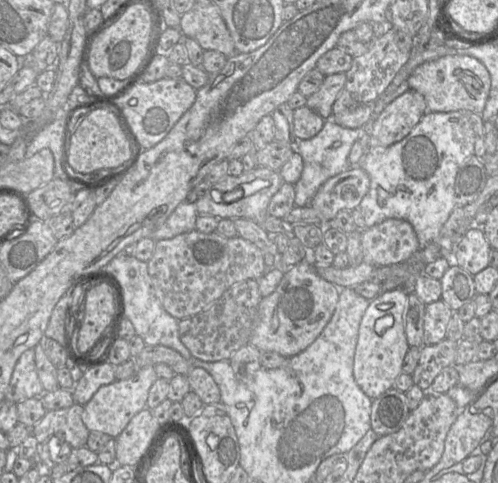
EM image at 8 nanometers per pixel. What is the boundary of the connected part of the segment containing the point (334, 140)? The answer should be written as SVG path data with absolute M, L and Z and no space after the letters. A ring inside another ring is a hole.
M326 119L322 130L311 139L296 137L291 142L294 153L301 155L303 159L303 171L295 187L295 206L305 207L317 193L318 189L330 178L344 172L349 168L348 156L354 142L369 130L369 125L361 128L344 128L332 119Z

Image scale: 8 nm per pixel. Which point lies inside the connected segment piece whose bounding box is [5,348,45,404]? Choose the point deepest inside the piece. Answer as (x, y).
(24, 384)

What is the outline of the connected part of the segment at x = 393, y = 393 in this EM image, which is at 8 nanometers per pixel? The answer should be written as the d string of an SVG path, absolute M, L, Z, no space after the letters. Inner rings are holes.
M391 388L372 400L371 428L378 436L398 431L410 414L405 392Z

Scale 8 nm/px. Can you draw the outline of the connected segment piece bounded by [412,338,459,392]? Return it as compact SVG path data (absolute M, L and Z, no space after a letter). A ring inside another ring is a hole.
M444 339L434 345L424 345L420 349L420 358L412 378L415 385L423 391L430 391L436 376L448 366L455 364L459 342Z

